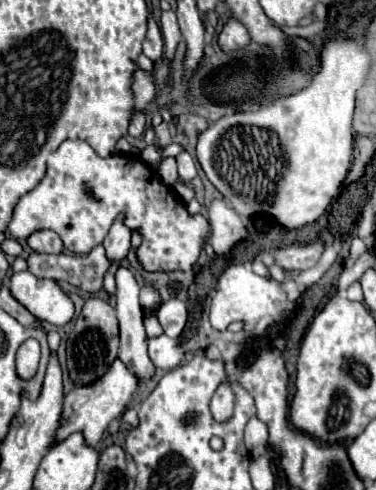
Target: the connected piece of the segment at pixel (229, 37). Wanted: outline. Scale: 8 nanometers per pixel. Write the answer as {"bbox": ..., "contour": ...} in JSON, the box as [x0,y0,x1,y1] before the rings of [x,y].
{"bbox":[218,18,250,52],"contour":[[[232,18],[220,32],[218,36],[218,42],[220,42],[220,48],[224,52],[230,52],[230,50],[238,50],[238,48],[244,48],[248,42],[250,42],[250,36],[248,36],[248,30],[236,20]]]}

